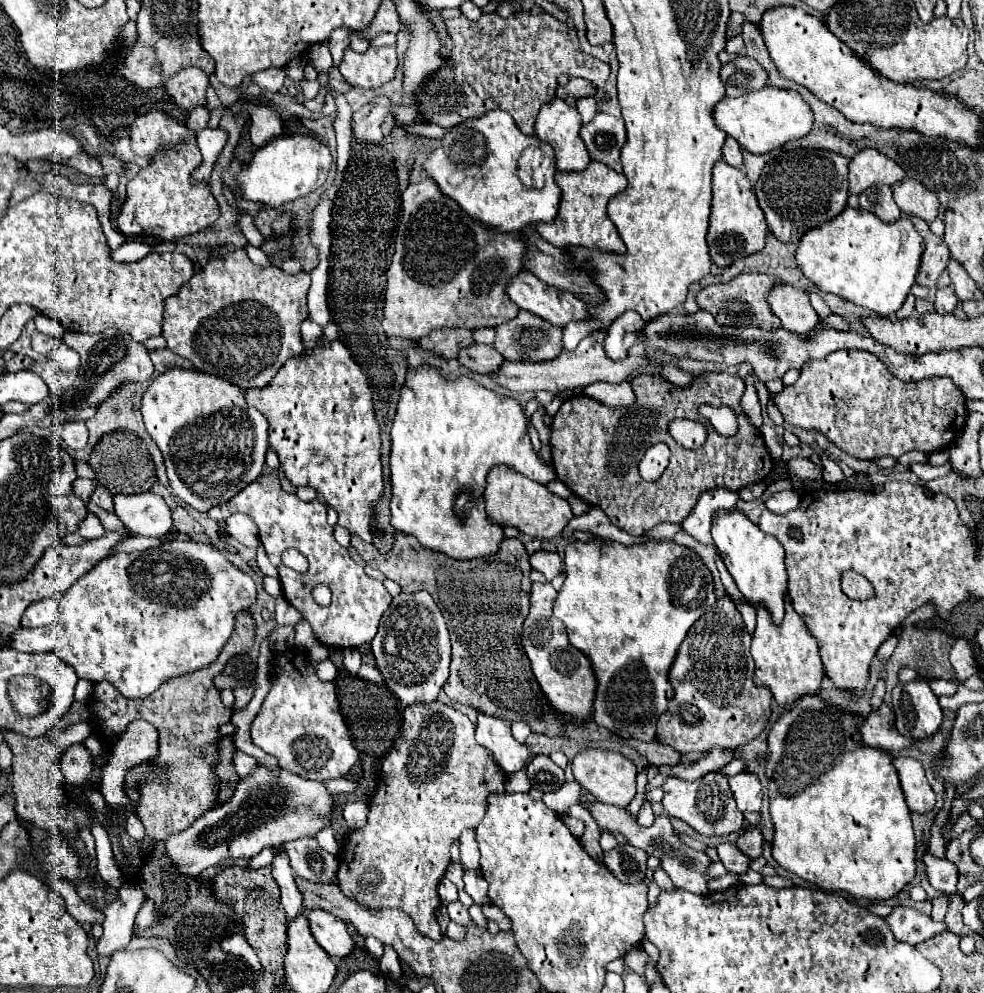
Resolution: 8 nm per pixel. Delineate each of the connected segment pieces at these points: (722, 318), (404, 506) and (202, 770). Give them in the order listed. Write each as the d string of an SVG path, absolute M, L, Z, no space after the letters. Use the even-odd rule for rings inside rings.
M740 274L738 278L732 278L730 282L702 288L696 296L696 302L702 310L708 310L710 314L714 314L714 318L720 324L726 324L726 326L780 328L778 318L772 314L770 306L766 304L768 292L774 284L778 284L778 278L770 278L766 274Z
M430 366L418 368L414 376L408 376L404 384L392 424L392 526L414 536L424 548L442 552L454 560L470 560L494 554L504 540L504 528L490 522L484 510L482 494L490 468L506 464L512 466L514 472L540 484L556 480L554 468L550 464L544 464L534 454L526 432L526 422L528 418L514 398L486 390L466 376L450 382Z
M242 612L236 618L236 628L232 638L226 642L222 654L210 666L196 670L194 674L184 674L178 678L170 678L164 682L154 694L128 700L110 686L110 682L96 682L90 700L86 702L90 710L90 724L98 732L98 736L112 744L132 720L142 718L148 720L158 730L158 754L152 758L154 766L166 768L166 772L148 772L146 780L138 784L138 816L146 828L146 834L160 842L168 836L168 832L184 830L204 812L218 806L218 790L220 778L216 774L216 754L218 754L218 728L230 722L232 710L224 708L220 702L220 692L214 686L214 676L222 672L228 658L232 658L240 650L248 650L254 644L254 620L250 612Z

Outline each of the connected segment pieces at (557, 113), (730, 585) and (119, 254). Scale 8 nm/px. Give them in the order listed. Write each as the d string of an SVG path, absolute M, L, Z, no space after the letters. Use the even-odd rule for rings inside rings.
M554 98L552 102L544 104L538 118L536 118L534 134L536 134L538 140L548 142L554 148L556 168L562 170L562 172L580 172L580 170L586 170L586 166L590 164L590 154L588 154L584 142L578 136L580 126L582 126L582 120L580 120L580 114L576 112L576 108L570 108L560 98Z
M718 558L716 562L718 562L718 570L720 570L720 578L722 578L722 584L724 584L726 592L728 592L730 596L734 596L734 598L742 600L742 594L740 594L740 592L738 592L738 588L734 586L734 580L730 578L730 574L728 574L728 570L726 570L726 566L724 566L724 562L722 562L720 558Z
M134 238L134 240L128 240L124 246L120 246L118 250L114 250L112 258L118 262L136 262L138 258L144 258L150 252L152 252L150 242Z

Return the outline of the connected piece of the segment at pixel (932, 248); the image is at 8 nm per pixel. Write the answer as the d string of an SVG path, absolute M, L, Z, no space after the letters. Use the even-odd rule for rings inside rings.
M910 216L914 228L918 230L918 234L924 238L924 252L922 252L922 266L918 268L918 278L916 284L926 286L926 288L934 288L936 280L940 276L940 272L946 268L948 260L950 260L950 252L946 242L932 234L932 230L928 228L928 224L922 218L914 218Z

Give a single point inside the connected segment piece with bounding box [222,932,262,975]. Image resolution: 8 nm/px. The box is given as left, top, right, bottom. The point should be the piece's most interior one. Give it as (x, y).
(236, 944)

